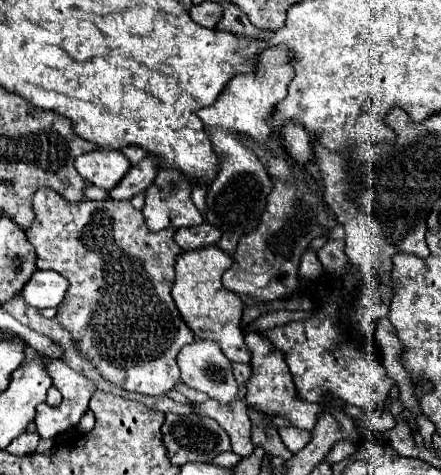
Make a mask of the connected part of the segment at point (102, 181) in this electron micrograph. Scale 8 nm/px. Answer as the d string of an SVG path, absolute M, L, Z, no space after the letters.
M96 149L76 157L78 173L92 185L102 189L114 189L130 169L130 161L122 151Z

